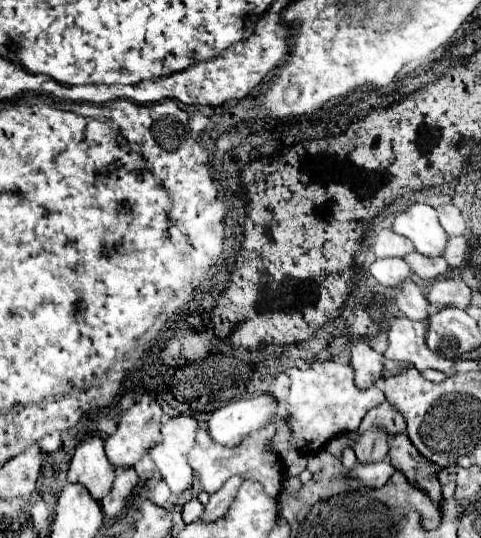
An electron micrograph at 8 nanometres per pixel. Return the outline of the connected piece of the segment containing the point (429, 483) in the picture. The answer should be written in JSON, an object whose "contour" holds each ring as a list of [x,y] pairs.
{"contour":[[[404,434],[392,436],[388,456],[392,466],[402,472],[410,484],[426,492],[434,504],[442,502],[442,486],[438,482],[434,464],[416,452],[414,444]]]}

